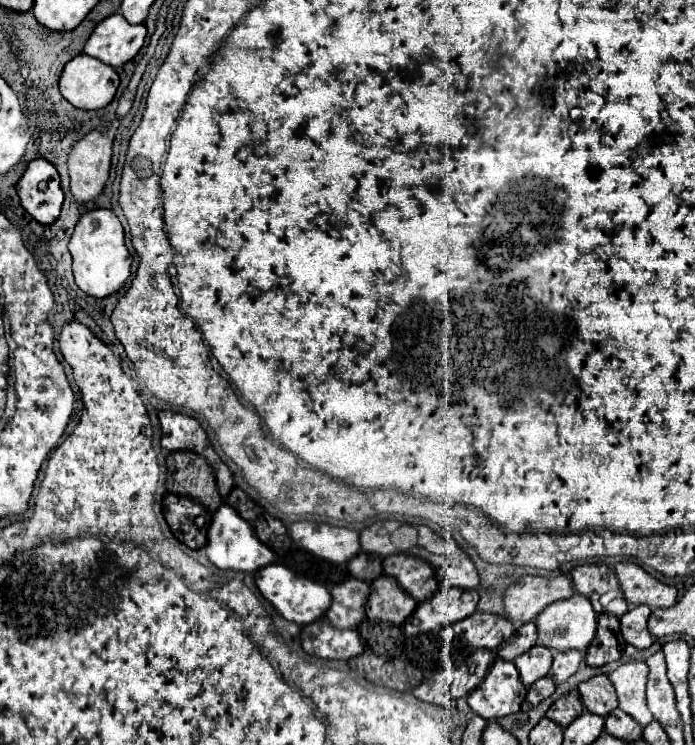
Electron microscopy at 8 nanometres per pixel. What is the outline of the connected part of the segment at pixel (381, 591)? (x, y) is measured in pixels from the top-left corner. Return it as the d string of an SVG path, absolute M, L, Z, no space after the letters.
M380 575L370 583L366 615L372 621L390 621L402 625L416 609L416 601L390 575Z

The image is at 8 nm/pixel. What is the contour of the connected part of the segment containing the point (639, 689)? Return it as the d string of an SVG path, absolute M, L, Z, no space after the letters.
M630 661L610 673L610 681L616 689L620 709L632 715L642 727L652 721L652 713L646 705L646 675L648 665L644 661Z

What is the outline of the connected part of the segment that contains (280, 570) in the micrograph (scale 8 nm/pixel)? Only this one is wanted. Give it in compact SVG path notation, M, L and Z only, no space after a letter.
M272 563L268 567L258 569L254 579L256 579L260 593L276 607L276 611L284 619L294 621L298 625L308 625L316 619L322 619L326 615L326 611L330 609L332 595L325 585L320 585L318 581L301 575L280 563Z

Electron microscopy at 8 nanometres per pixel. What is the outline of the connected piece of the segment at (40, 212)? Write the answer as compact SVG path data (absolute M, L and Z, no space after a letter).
M34 159L28 163L26 173L16 185L22 207L42 225L52 225L64 201L60 189L60 177L52 163L46 159Z

